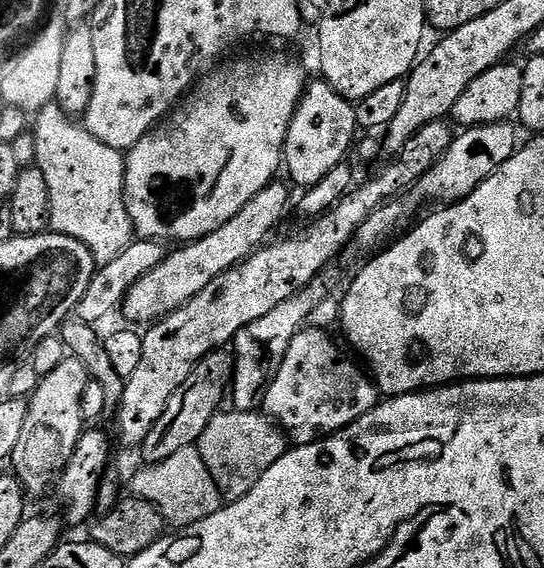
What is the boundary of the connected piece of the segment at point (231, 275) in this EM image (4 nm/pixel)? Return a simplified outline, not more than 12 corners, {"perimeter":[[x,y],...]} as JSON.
{"perimeter":[[422,127],[300,239],[256,250],[143,335],[115,418],[140,448],[195,366],[308,290],[452,143]]}

